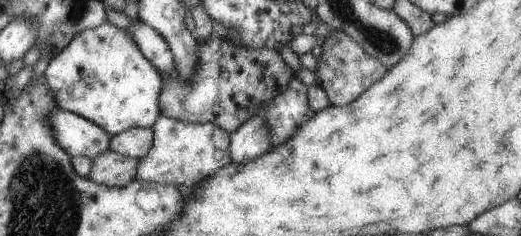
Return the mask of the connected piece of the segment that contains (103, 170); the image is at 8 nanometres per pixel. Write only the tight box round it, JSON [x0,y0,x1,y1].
[89,149,140,187]

